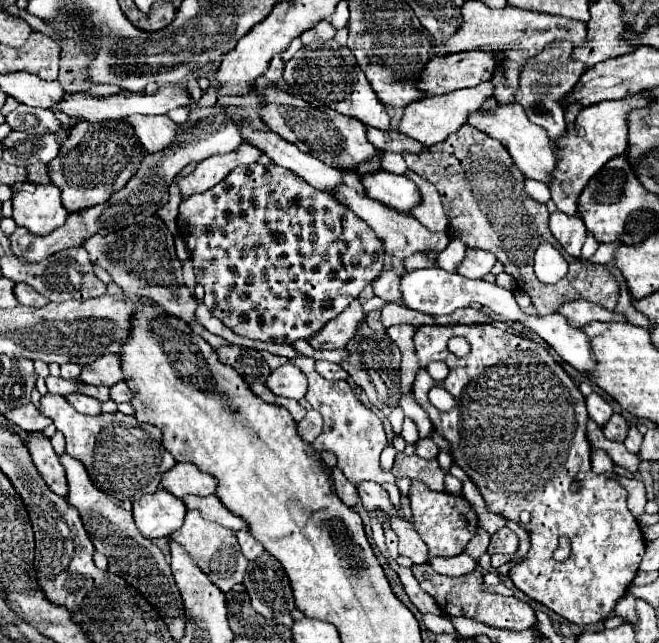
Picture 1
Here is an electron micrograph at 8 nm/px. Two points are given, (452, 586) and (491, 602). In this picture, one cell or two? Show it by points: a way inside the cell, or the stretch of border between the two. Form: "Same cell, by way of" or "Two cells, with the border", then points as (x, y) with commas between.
Same cell, by way of (471, 591)

